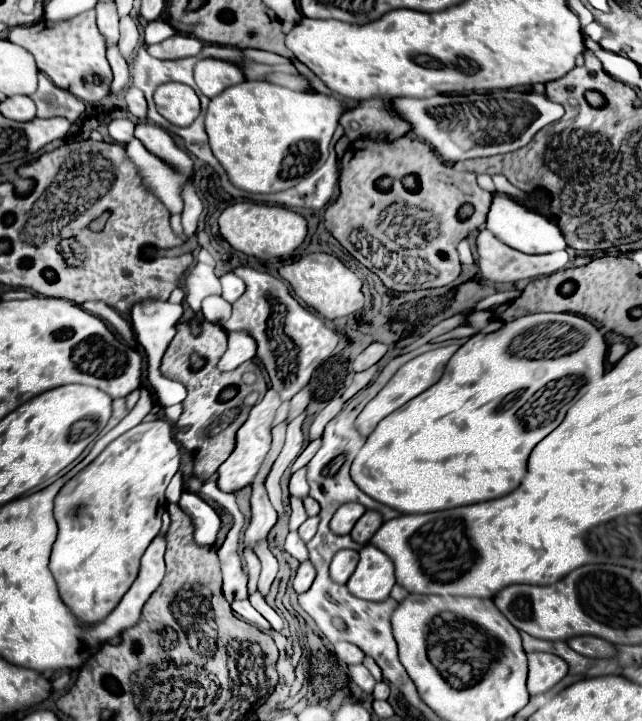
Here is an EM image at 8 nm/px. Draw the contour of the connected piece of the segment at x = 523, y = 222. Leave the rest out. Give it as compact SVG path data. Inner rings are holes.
M495 194L491 210L487 214L487 230L491 230L497 238L501 238L505 244L513 246L519 252L525 254L549 254L557 250L565 250L567 242L555 222L545 218L543 214L525 208L523 204L511 200L505 194Z

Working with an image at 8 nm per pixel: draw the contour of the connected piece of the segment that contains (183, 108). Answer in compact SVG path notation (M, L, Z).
M179 82L161 84L155 92L157 112L175 126L189 126L199 116L199 98L191 86Z

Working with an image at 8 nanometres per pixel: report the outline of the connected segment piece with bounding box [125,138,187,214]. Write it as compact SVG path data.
M137 138L125 144L129 160L137 166L139 176L143 178L145 188L157 196L171 214L183 212L183 186L185 186L185 174L175 172L167 162L157 160L155 154L151 154Z

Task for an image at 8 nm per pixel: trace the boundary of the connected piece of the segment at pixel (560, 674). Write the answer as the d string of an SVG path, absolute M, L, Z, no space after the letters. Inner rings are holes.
M531 652L529 654L529 680L527 688L529 694L543 694L551 690L557 682L561 682L569 672L569 666L555 654L541 654Z

